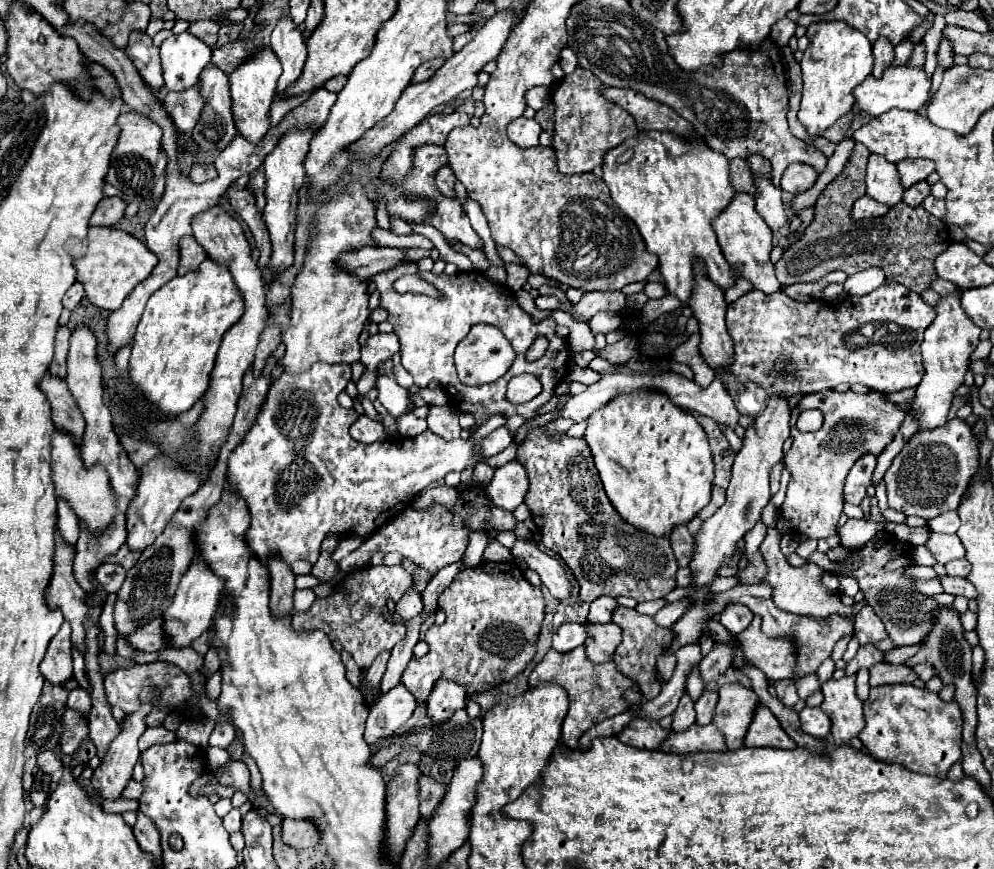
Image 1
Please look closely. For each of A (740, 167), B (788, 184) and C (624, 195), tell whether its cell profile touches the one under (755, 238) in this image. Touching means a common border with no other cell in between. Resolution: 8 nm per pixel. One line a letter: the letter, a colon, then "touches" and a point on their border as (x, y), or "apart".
A: touches (744, 193)
B: apart
C: touches (715, 233)

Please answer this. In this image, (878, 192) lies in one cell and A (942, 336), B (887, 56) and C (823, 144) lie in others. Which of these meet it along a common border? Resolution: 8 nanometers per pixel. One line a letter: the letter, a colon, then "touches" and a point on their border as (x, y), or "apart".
A: apart
B: apart
C: apart

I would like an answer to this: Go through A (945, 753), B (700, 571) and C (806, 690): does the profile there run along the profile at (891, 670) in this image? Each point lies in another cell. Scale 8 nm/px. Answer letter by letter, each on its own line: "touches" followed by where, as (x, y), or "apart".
A: touches (891, 684)
B: apart
C: apart

